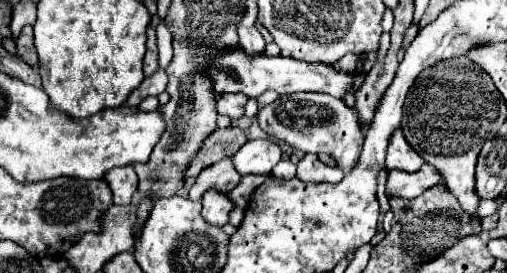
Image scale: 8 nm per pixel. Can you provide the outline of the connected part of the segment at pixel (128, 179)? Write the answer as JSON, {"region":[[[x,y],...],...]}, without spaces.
{"region":[[[131,165],[127,167],[115,167],[105,175],[105,181],[109,183],[113,191],[113,203],[115,205],[129,205],[133,193],[137,191],[137,173]]]}

